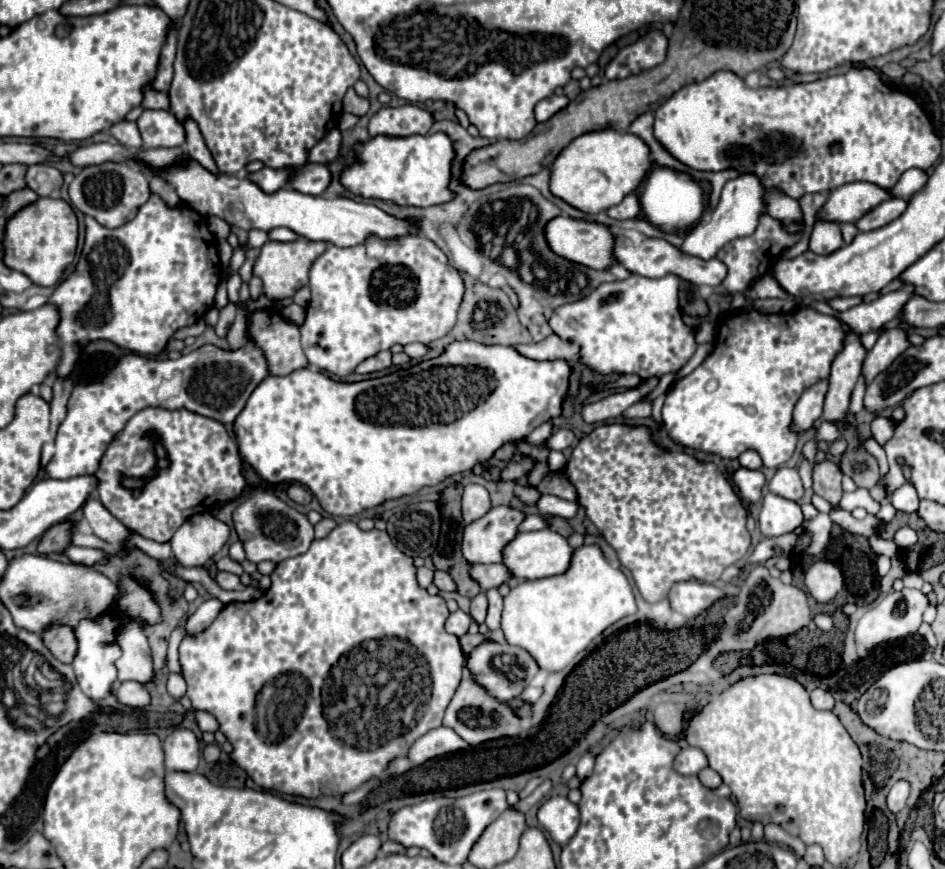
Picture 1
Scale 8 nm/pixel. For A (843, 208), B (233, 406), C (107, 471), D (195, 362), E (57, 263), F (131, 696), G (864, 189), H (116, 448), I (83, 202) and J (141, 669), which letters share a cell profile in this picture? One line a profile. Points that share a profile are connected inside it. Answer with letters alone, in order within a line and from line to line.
A G
B D
C H
E
F
I
J

